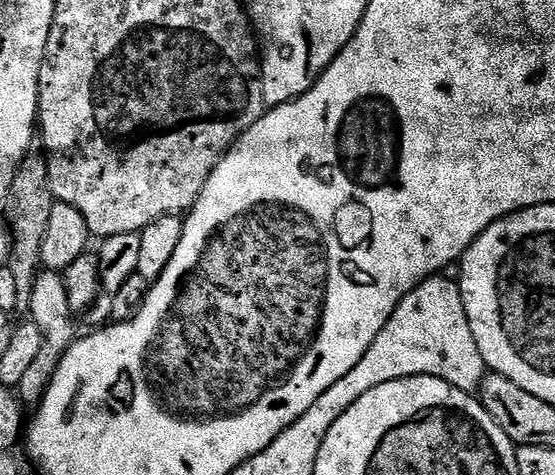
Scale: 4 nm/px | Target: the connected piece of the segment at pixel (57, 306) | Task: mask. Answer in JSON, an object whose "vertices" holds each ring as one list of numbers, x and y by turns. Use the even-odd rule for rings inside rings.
{"vertices":[[42,270,35,277,33,294,30,299,30,320,42,333,41,352,33,359,33,364,25,371,24,378,17,383,17,393,20,400,29,405,42,400,56,367,60,363,65,350,76,340,74,311,68,305,67,293,63,276,58,271]]}

